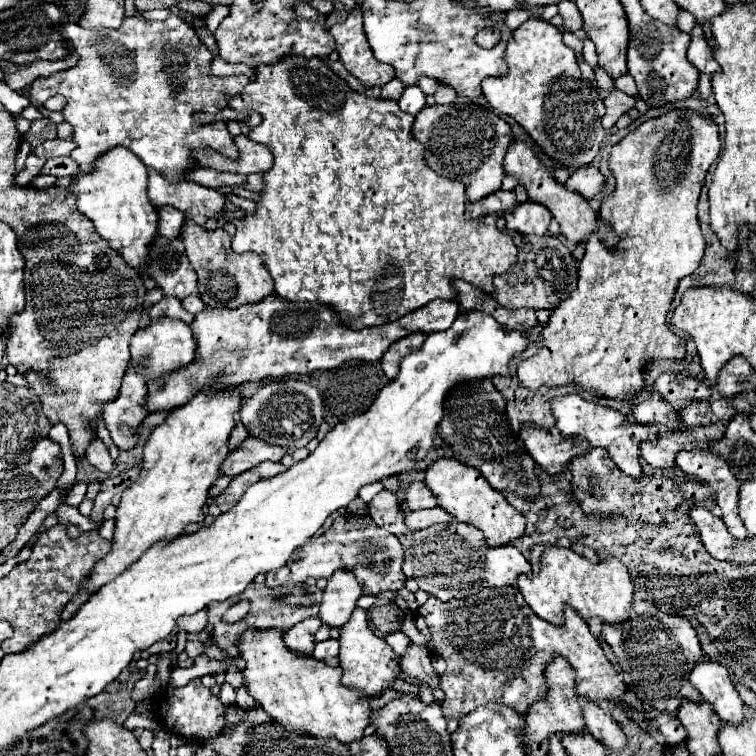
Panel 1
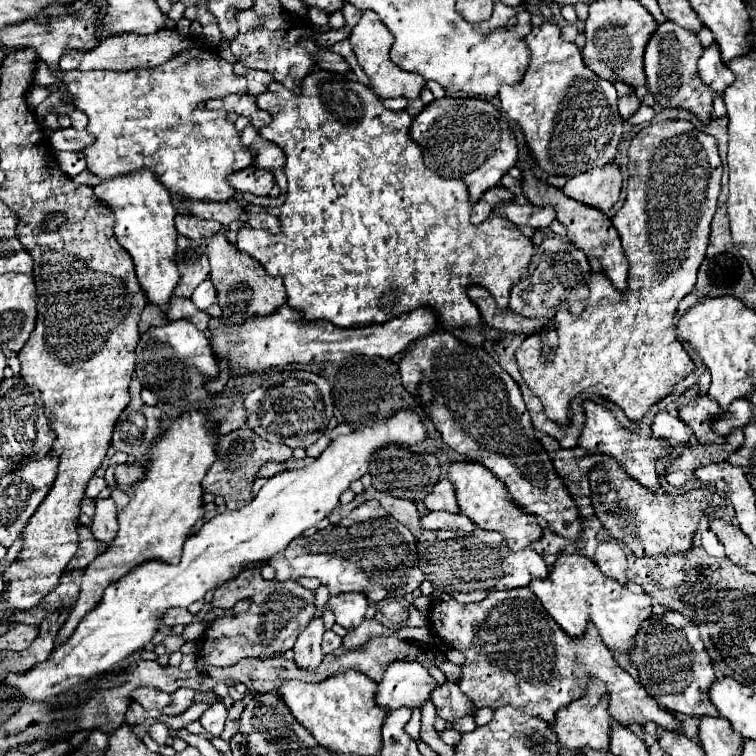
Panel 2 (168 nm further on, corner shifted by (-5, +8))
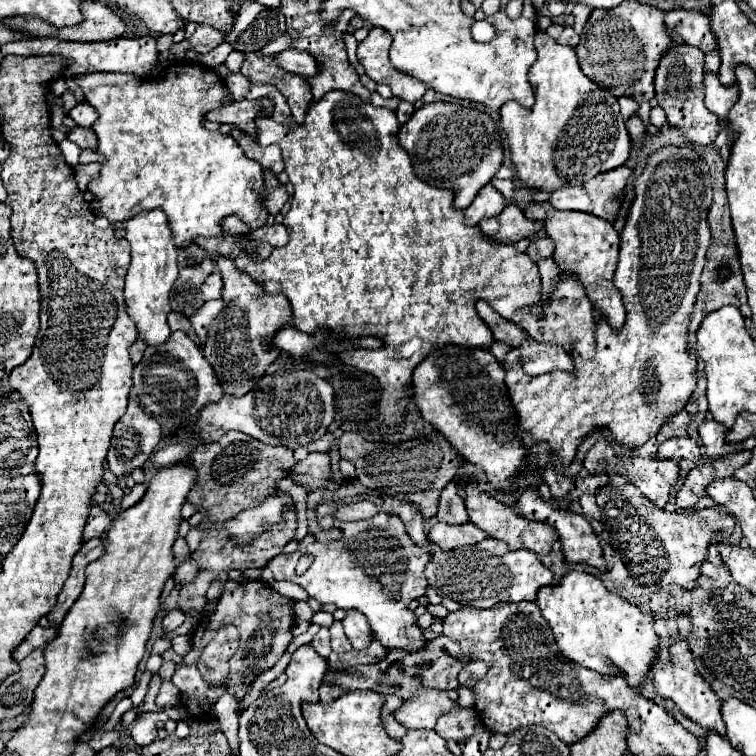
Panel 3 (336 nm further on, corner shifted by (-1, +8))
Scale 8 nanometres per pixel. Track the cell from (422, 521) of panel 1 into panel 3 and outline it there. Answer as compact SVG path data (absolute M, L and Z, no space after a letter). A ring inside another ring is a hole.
M435 522L429 532L427 538L435 544L439 544L445 550L463 546L463 544L477 544L479 540L487 538L487 534L483 530L479 530L475 524L467 522L467 524L443 524L443 522Z

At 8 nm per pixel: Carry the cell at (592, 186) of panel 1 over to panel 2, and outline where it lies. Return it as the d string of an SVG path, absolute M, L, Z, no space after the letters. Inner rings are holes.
M611 162L603 168L595 168L591 172L569 178L563 186L563 194L601 212L609 212L613 204L619 200L621 184L621 170L617 164Z

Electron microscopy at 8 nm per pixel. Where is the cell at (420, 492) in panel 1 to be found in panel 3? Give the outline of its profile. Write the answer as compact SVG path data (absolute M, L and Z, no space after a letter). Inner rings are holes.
M455 482L447 484L447 488L443 488L435 516L437 516L437 520L449 522L449 524L469 522L469 516L467 516L463 498L461 498L461 494L459 494L459 486L457 486Z

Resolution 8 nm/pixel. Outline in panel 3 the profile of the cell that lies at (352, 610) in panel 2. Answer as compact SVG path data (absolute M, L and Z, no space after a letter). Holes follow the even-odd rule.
M347 612L347 616L343 618L343 628L355 650L363 650L373 634L367 624L367 618L361 612Z

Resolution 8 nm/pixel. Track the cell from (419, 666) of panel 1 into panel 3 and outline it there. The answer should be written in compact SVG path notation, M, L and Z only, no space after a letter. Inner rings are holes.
M455 706L455 712L447 712L447 714L439 716L439 724L435 726L435 732L443 738L461 742L475 732L477 724L479 724L479 716L475 710Z

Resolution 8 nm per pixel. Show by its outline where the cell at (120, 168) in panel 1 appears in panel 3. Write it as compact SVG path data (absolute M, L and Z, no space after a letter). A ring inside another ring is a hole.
M147 210L123 222L125 240L131 244L131 264L125 276L125 300L127 312L139 328L141 338L147 344L163 344L171 334L167 326L167 314L171 310L169 296L177 280L177 252L173 232L163 210Z

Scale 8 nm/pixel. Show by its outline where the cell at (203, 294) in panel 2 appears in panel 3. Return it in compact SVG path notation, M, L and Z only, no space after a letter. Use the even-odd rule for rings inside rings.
M213 272L213 274L211 274L211 276L207 276L207 280L203 282L203 288L201 288L203 298L205 298L205 300L219 298L219 296L221 296L221 286L223 286L221 276L219 276L217 272Z

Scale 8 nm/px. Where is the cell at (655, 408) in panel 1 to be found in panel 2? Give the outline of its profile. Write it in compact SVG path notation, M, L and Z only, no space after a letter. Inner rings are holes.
M669 412L655 414L655 420L653 420L651 428L653 428L655 438L665 438L673 446L689 444L693 440L691 428L687 428L687 424L683 424L683 420L679 420L677 416L673 416Z

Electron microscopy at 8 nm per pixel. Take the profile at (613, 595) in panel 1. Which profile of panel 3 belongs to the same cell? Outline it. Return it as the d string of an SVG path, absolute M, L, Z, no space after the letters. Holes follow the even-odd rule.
M571 570L559 584L539 588L535 602L551 626L557 646L565 658L599 674L625 674L633 688L647 680L645 674L655 658L657 646L653 616L649 612L641 612L619 594L607 590L601 578Z

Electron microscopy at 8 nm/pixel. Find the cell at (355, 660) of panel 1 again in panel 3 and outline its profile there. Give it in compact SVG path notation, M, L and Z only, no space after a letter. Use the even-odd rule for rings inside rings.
M423 688L423 692L415 692L415 698L403 700L393 716L407 728L435 728L437 718L455 706L453 700L447 698L445 692L435 688Z

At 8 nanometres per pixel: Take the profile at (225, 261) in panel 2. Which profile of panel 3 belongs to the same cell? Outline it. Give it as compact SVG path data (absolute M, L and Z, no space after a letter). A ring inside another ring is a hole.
M215 256L219 274L223 276L223 310L209 326L209 340L203 346L203 356L213 366L219 382L225 386L237 380L259 378L265 368L279 356L279 350L267 344L273 334L291 322L291 306L283 294L267 294L263 284L251 280L251 276L239 272L231 258Z

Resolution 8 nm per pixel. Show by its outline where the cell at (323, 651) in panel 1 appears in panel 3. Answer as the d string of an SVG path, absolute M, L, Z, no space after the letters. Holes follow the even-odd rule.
M321 628L319 630L319 634L313 638L313 648L317 650L317 654L321 656L321 658L329 658L329 654L331 654L331 646L329 646L329 628Z

